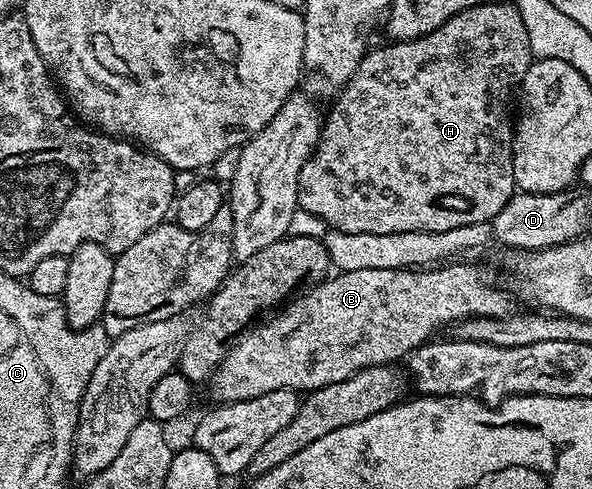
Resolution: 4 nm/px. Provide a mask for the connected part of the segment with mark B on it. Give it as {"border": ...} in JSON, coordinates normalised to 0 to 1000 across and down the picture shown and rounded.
{"border":[[[774,534],[721,544],[718,550],[601,550],[546,569],[525,595],[512,593],[475,634],[458,642],[451,661],[438,658],[424,667],[383,716],[382,728],[351,777],[360,822],[373,828],[426,820],[426,812],[446,812],[446,804],[466,804],[466,796],[522,804],[547,787],[581,779],[608,755],[650,742],[671,744],[740,681],[731,677],[740,677],[745,669],[758,671],[780,652],[846,652],[850,644],[863,642],[863,605],[853,593],[848,597],[845,589],[833,587],[814,564],[811,548],[799,546],[794,538],[770,536]]]}

